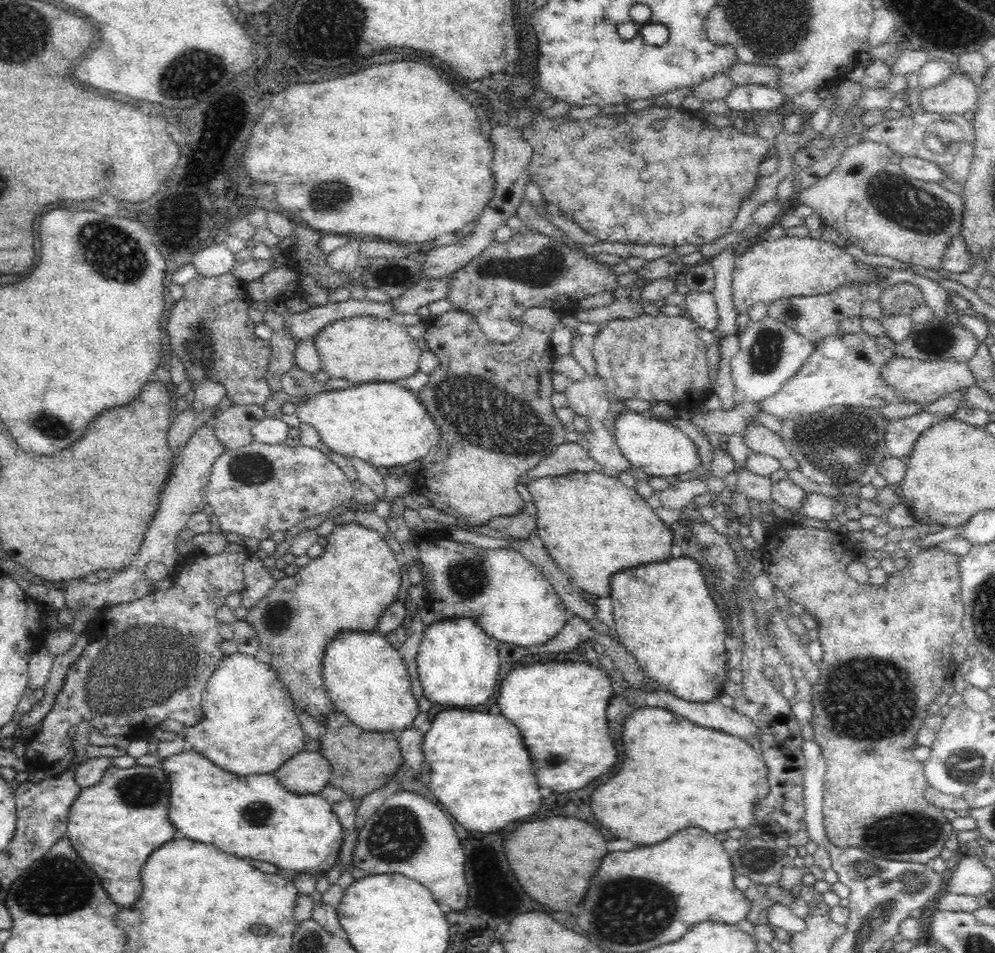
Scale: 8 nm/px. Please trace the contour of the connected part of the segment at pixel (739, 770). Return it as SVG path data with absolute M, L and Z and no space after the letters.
M643 706L624 722L622 742L626 756L622 768L592 792L592 810L596 818L614 836L628 838L634 844L658 844L692 826L715 835L755 824L755 807L768 794L767 767L755 745L720 730L696 726L664 707Z

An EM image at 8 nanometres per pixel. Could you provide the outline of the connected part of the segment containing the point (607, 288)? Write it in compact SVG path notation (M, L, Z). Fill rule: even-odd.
M525 226L520 232L513 235L506 242L496 240L490 243L476 258L456 270L448 284L446 299L455 309L474 315L487 342L508 344L520 336L522 332L521 318L530 308L541 307L558 313L562 319L575 316L582 300L604 292L614 293L618 288L618 277L611 266L596 262L584 249L568 246L548 235L533 232Z

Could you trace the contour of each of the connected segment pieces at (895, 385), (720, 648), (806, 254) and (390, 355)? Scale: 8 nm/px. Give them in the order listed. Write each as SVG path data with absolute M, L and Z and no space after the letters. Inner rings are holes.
M896 356L882 366L882 375L892 389L903 396L903 402L929 403L943 398L949 392L968 390L976 386L976 379L968 361L948 360L918 360Z
M684 555L677 558L671 556L664 562L650 562L638 568L622 570L612 576L610 588L616 638L626 646L628 652L634 654L634 658L638 660L637 665L645 676L665 691L687 701L710 702L723 693L724 684L729 680L726 675L727 650L724 647L729 627L720 617L716 603L710 596L702 567L694 559Z
M785 235L771 241L758 242L739 252L733 270L732 299L737 314L746 315L748 309L757 302L767 306L790 297L827 294L847 285L860 287L870 282L883 287L885 275L886 272L881 273L872 264L858 262L846 252L846 247L837 246L834 242Z
M346 317L324 326L313 338L321 369L330 378L343 378L353 385L369 382L399 382L418 372L421 352L407 330L382 317Z

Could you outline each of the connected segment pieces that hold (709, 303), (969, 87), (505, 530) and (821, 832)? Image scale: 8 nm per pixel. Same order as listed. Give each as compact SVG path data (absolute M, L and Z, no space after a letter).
M690 291L685 295L682 306L685 308L686 316L692 319L700 329L713 333L717 328L719 315L712 291Z
M957 71L945 82L919 90L924 111L938 114L963 115L967 110L972 110L979 97L978 86Z
M534 501L525 503L524 510L518 514L498 516L486 522L490 528L500 530L503 534L514 536L516 538L528 539L536 534L536 505Z
M815 740L803 742L803 754L807 761L806 773L804 776L804 798L805 814L804 822L810 840L817 846L822 846L822 840L826 838L825 826L823 823L823 792L825 785L826 764L822 755L820 743Z

